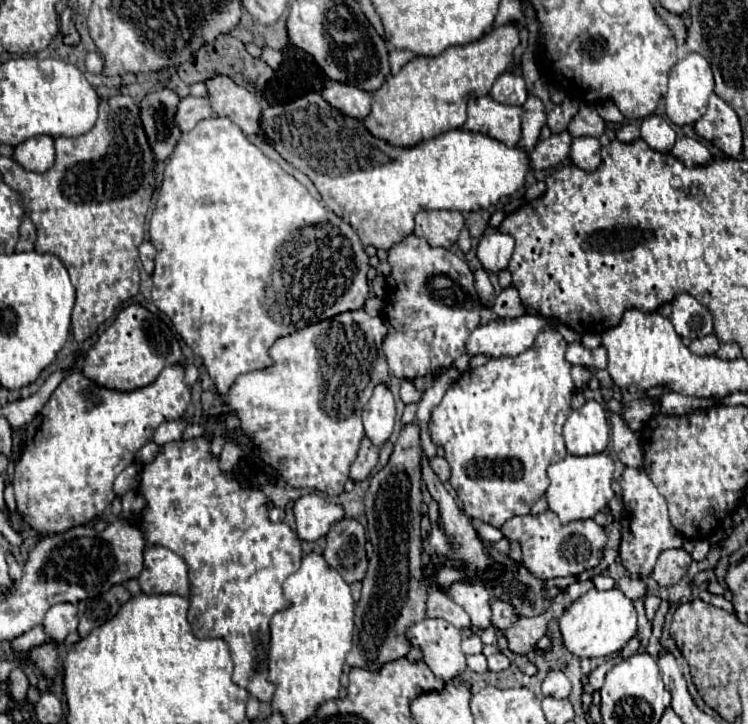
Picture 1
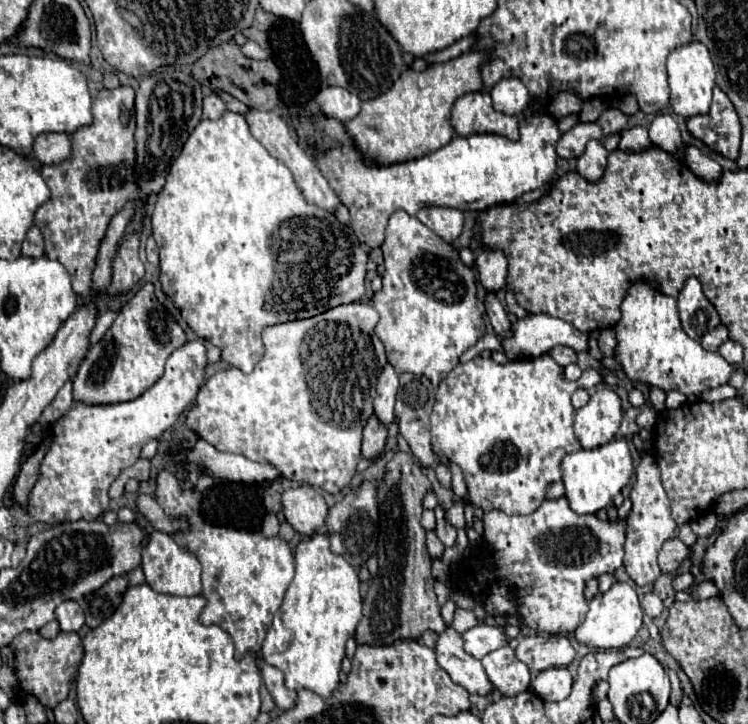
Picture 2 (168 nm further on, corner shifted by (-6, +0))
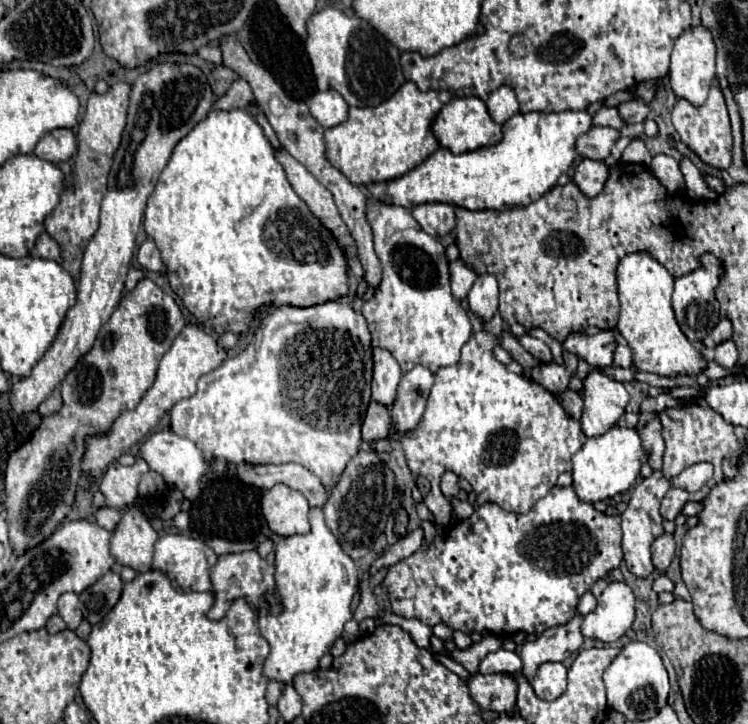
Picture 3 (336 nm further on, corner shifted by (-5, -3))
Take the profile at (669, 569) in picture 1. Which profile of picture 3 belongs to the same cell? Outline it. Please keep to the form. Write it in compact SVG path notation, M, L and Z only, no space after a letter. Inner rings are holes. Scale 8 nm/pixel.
M662 534L660 538L654 540L652 562L654 562L656 570L664 572L670 566L670 562L674 560L674 556L676 556L676 542L674 542L672 534Z

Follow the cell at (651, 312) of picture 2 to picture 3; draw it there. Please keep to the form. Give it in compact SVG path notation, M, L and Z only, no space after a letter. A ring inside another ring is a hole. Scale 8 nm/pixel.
M644 252L624 256L618 264L618 298L620 318L616 330L628 340L632 348L634 368L658 376L696 376L706 370L706 360L700 350L680 330L672 312L674 280L664 266Z

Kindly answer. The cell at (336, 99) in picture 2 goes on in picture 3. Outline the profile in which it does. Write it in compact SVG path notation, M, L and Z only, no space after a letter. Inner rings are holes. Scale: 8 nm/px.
M326 90L326 92L314 94L308 100L308 108L310 108L312 116L318 120L318 124L324 128L342 124L348 118L348 110L350 110L346 100L336 90Z

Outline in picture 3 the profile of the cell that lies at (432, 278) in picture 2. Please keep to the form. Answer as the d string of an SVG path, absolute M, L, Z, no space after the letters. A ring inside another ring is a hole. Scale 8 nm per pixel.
M368 200L366 218L374 232L374 250L382 264L382 282L376 294L364 302L362 314L368 320L372 334L372 344L376 348L388 350L404 372L412 370L416 364L424 364L430 372L436 372L442 366L452 366L460 360L460 348L472 336L472 322L468 312L462 308L462 302L452 296L450 288L450 268L446 258L446 248L434 238L428 236L412 214L402 206L388 206L382 202Z

